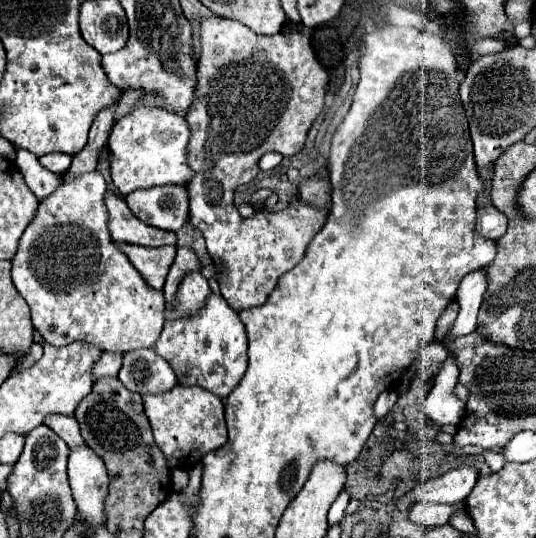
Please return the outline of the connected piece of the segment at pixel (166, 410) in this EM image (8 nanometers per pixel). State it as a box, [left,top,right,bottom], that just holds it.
[144,385,226,469]

